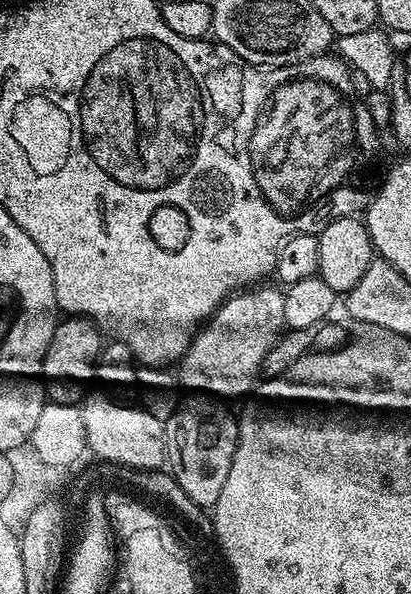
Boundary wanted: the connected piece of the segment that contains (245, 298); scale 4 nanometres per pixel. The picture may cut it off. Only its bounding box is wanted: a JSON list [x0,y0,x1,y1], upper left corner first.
[175,284,285,400]

